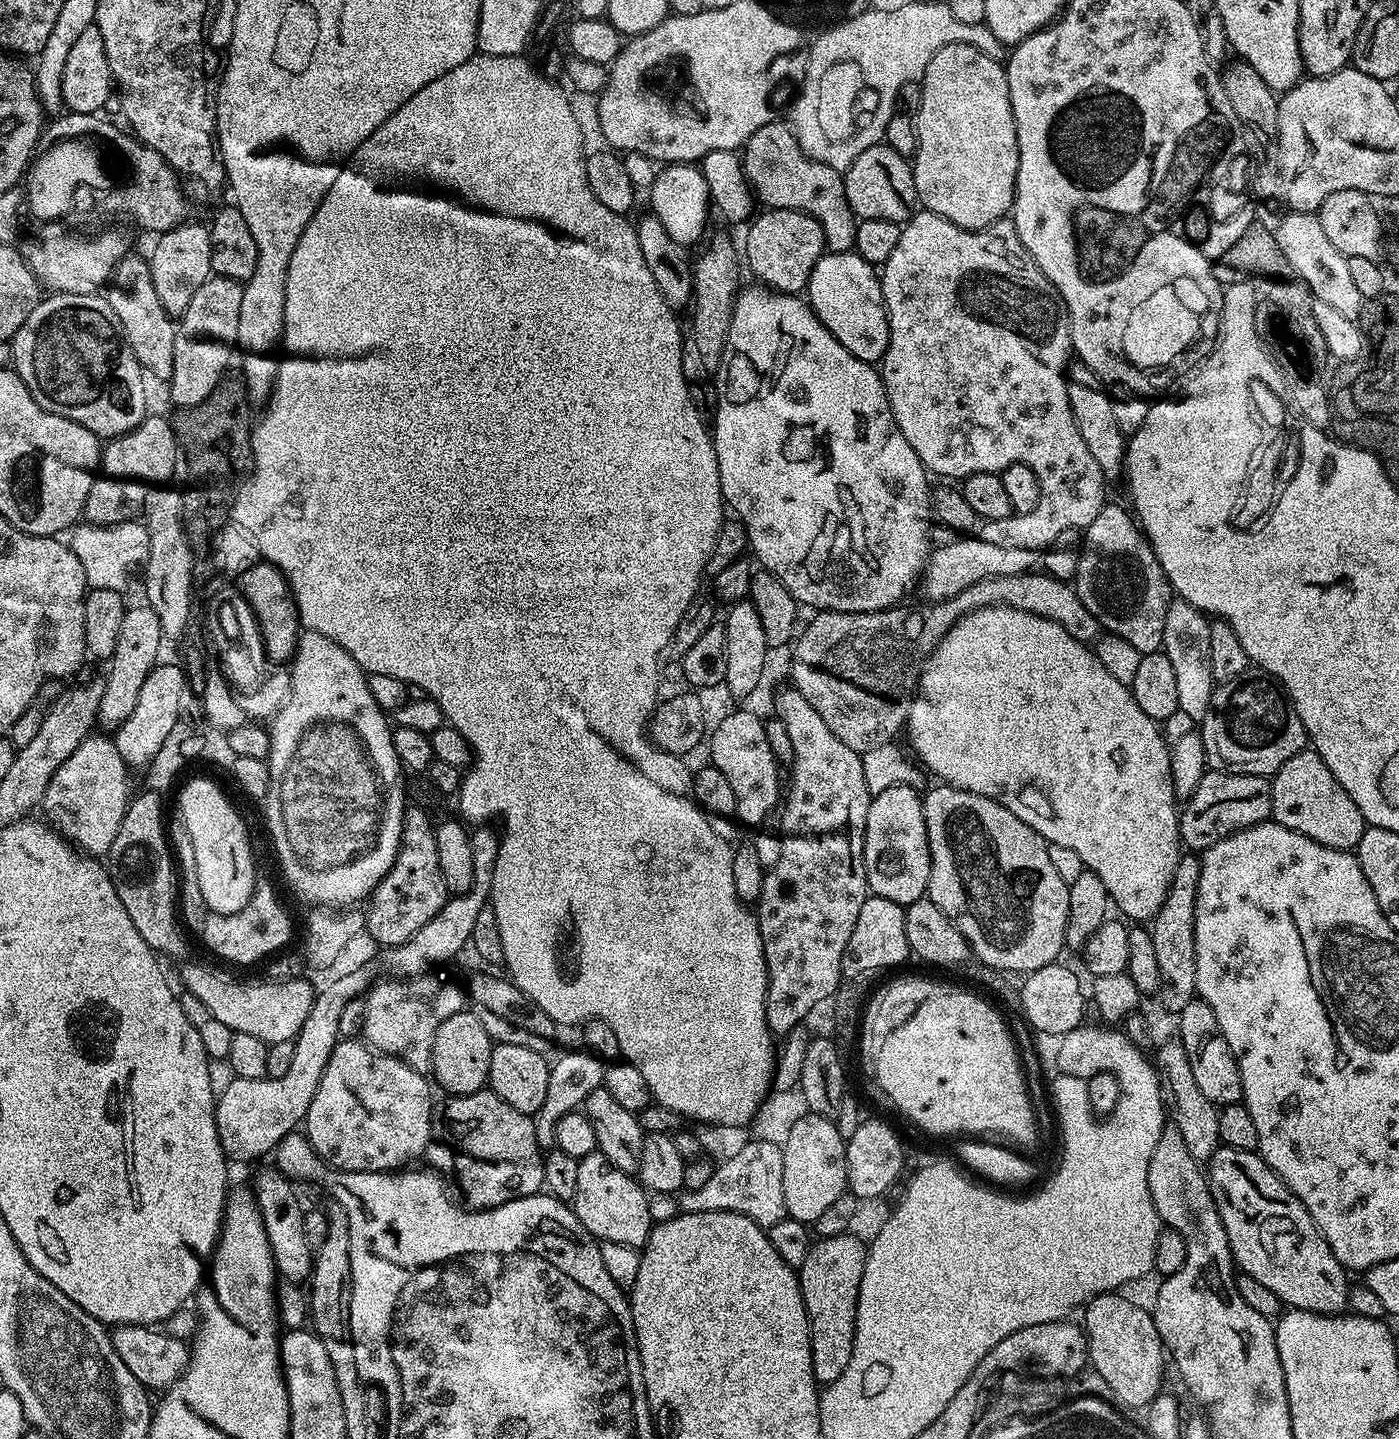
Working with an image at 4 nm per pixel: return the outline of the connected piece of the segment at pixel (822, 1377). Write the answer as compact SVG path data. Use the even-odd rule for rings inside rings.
M853 1234L825 1236L813 1243L806 1262L798 1269L800 1289L808 1315L808 1333L812 1339L812 1369L817 1385L837 1380L850 1363L856 1333L856 1307L862 1274L866 1266L865 1241Z

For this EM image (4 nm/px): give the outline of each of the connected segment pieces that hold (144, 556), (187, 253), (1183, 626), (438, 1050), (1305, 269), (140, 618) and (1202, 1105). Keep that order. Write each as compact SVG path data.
M128 521L114 526L100 527L87 522L77 525L71 533L70 547L82 562L83 573L91 589L118 589L125 591L132 572L149 560L150 536L141 521Z
M181 222L168 232L159 233L156 245L152 248L152 256L147 257L150 266L150 278L154 278L154 290L162 306L173 318L183 315L198 290L209 277L213 275L210 262L210 234L209 225L187 224Z
M1173 597L1166 614L1161 647L1173 663L1180 712L1189 714L1194 722L1204 720L1216 685L1211 665L1210 624L1211 621L1205 613L1184 599Z
M465 1010L446 1018L446 1022L438 1026L432 1047L431 1075L434 1080L436 1076L435 1083L440 1083L452 1096L465 1096L481 1091L488 1083L493 1047L494 1042L490 1034L486 1034L486 1026L476 1017L475 1012Z
M1293 211L1286 214L1274 231L1279 249L1285 254L1293 271L1306 281L1317 300L1329 303L1334 310L1356 320L1363 308L1363 300L1351 278L1347 257L1331 245L1330 238L1323 232L1319 215Z
M140 602L137 608L129 607L125 611L122 618L122 627L120 633L118 633L118 646L114 646L114 654L107 665L107 668L109 668L108 676L106 675L106 687L104 697L102 698L102 706L98 706L98 724L101 729L109 728L109 730L115 730L122 726L122 722L126 722L126 718L130 718L130 713L134 711L134 706L138 702L138 693L142 690L142 682L146 682L150 670L155 668L161 659L160 643L165 643L165 640L164 631L158 622L158 614L154 614L154 610L149 608L147 603Z
M1177 1039L1164 1043L1154 1055L1154 1063L1160 1074L1161 1096L1164 1097L1165 1107L1168 1109L1169 1121L1174 1122L1181 1131L1185 1145L1196 1160L1206 1162L1220 1146L1218 1134L1217 1105L1210 1102L1206 1094L1194 1082L1191 1073L1190 1060L1186 1050Z

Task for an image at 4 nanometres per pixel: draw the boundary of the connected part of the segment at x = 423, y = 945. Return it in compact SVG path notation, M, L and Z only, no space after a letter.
M476 826L471 829L470 851L474 857L474 882L470 886L470 890L466 890L466 894L453 895L448 899L446 906L442 906L442 910L438 910L438 914L434 918L430 918L430 922L426 922L426 926L422 926L422 930L418 930L418 934L414 934L414 938L393 948L383 949L378 963L380 962L381 966L388 971L385 973L389 977L411 978L431 973L433 970L439 969L436 968L439 964L454 959L463 948L467 949L471 945L474 921L477 920L482 906L489 903L492 895L494 862L498 858L500 849L500 836L497 829L495 832L492 828L495 827Z

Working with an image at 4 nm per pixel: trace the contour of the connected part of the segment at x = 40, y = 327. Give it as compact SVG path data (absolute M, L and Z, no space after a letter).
M95 292L45 295L30 318L22 322L10 343L13 348L11 367L20 375L22 382L26 382L30 394L34 394L34 402L50 410L50 414L70 418L78 422L78 426L86 426L86 430L101 438L126 434L137 428L145 416L149 415L148 392L144 389L145 373L138 358L134 358L134 350L130 350L126 342L118 314L110 310L110 302L103 295Z

